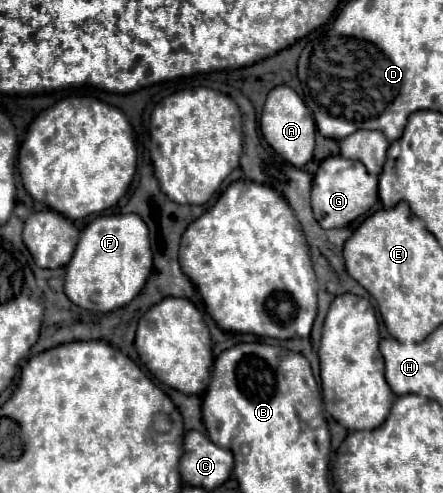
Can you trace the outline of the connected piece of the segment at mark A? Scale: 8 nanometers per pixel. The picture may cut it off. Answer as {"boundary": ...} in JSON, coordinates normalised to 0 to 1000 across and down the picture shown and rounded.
{"boundary":[[[634,172],[603,193],[603,205],[589,229],[589,270],[598,286],[657,335],[684,339],[693,327],[702,327],[707,298],[711,298],[711,245],[698,221],[688,217],[684,201],[657,176]]]}

